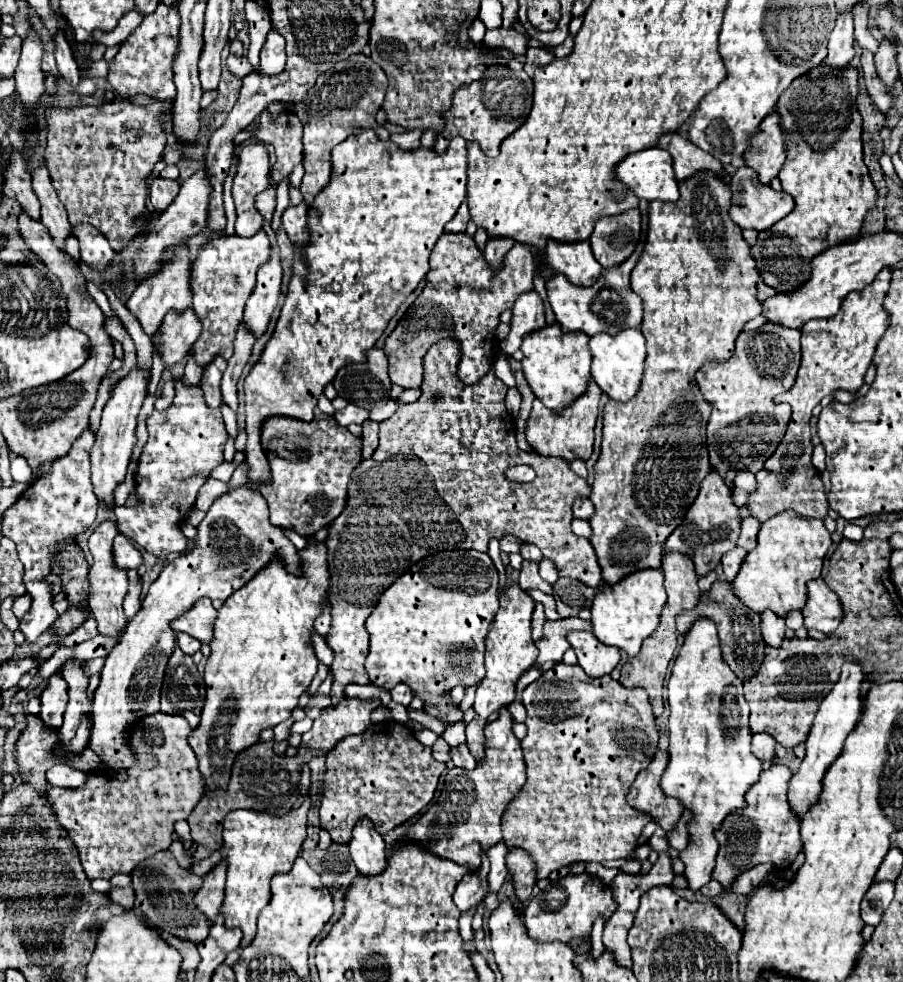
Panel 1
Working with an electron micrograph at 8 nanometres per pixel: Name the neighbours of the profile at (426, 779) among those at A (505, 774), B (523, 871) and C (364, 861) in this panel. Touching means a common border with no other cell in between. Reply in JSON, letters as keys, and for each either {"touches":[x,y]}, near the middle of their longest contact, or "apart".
{"A":{"touches":[421,812]},"B":"apart","C":{"touches":[369,822]}}

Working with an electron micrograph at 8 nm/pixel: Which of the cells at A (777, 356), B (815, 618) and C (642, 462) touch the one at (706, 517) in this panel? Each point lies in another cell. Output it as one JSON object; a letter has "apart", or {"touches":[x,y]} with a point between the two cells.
{"A":{"touches":[716,471]},"B":"apart","C":{"touches":[688,507]}}

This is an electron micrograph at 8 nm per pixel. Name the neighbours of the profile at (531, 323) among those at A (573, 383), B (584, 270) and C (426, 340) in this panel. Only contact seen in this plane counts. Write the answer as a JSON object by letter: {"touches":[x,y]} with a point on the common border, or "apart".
{"A":{"touches":[530,334]},"B":"apart","C":{"touches":[519,295]}}

